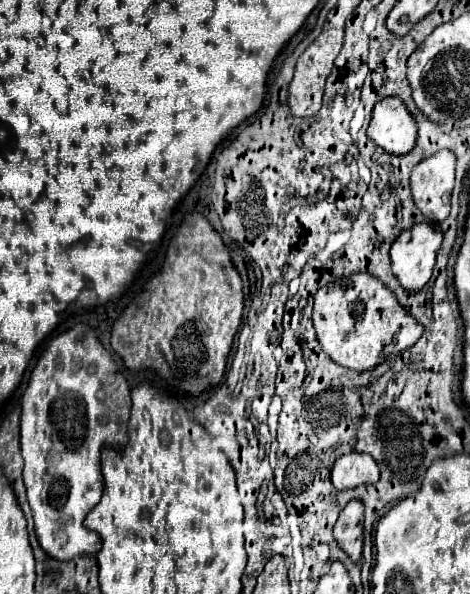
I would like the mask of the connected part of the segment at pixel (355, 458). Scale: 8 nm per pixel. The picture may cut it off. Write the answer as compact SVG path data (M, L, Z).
M349 453L335 461L331 469L331 481L337 491L353 489L357 485L369 485L379 481L379 467L367 453Z

